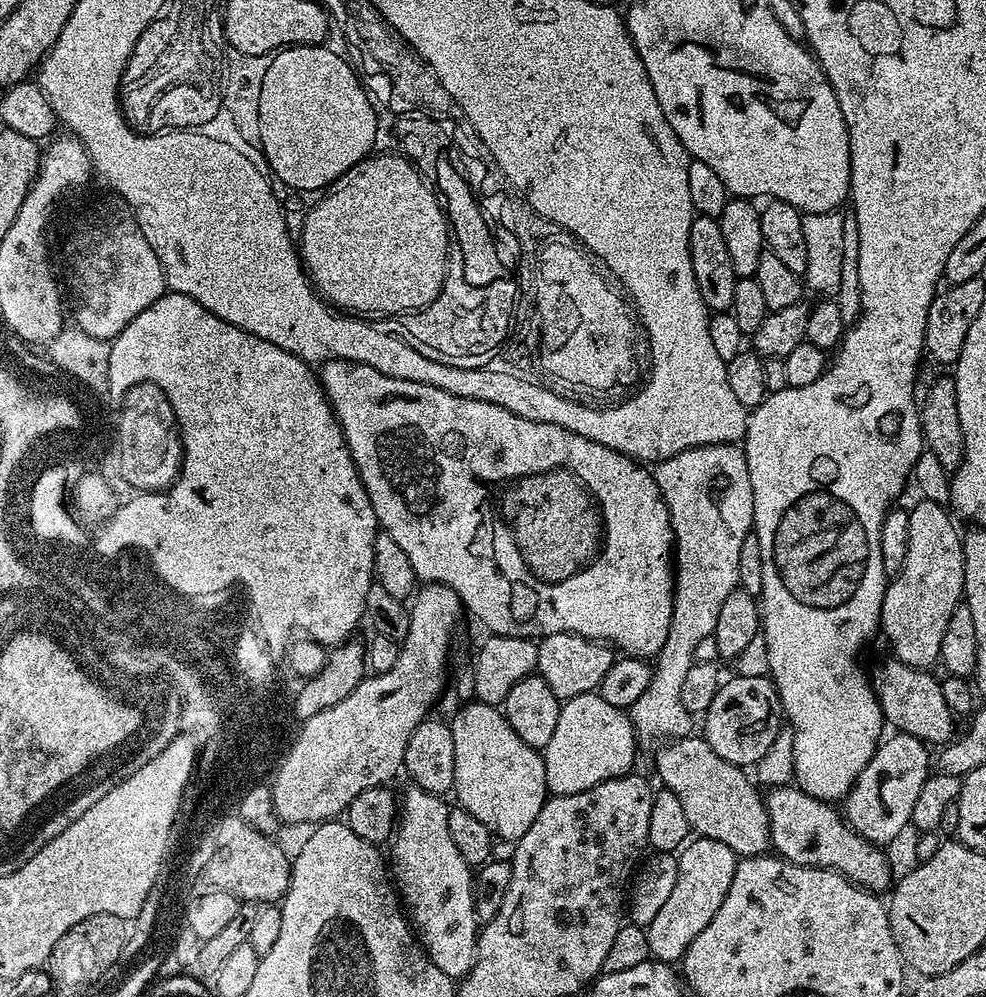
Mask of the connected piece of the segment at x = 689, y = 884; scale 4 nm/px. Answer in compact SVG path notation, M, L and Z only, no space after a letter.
M692 838L679 849L674 890L670 891L670 898L646 928L651 959L657 962L683 961L690 942L694 942L694 938L710 926L710 918L718 914L726 890L730 890L730 882L734 882L737 863L736 852L722 842Z

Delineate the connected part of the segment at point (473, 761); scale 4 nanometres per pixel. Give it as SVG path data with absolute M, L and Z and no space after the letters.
M473 702L465 703L460 709L461 712L450 720L454 734L454 796L460 799L457 800L459 807L470 810L482 826L492 831L493 837L518 841L526 830L530 830L534 818L538 818L538 810L542 810L550 795L543 755L537 749L526 746L526 742L514 734L510 722L497 705Z

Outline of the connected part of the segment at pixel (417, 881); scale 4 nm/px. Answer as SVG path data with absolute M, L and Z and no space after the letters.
M408 786L404 792L404 800L398 804L398 823L394 828L392 844L392 860L390 856L390 872L394 877L398 895L414 925L415 935L418 937L428 957L442 970L442 974L453 978L463 978L472 969L476 960L474 947L474 913L476 899L472 893L474 872L464 863L461 856L456 855L454 842L448 839L449 805L444 805L439 795L427 792L421 788Z

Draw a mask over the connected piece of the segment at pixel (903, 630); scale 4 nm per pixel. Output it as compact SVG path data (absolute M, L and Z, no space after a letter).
M923 498L910 508L906 558L896 576L887 581L880 611L882 636L892 647L891 655L915 668L931 669L940 660L942 633L950 614L964 595L964 542L952 525L953 517L943 504Z

